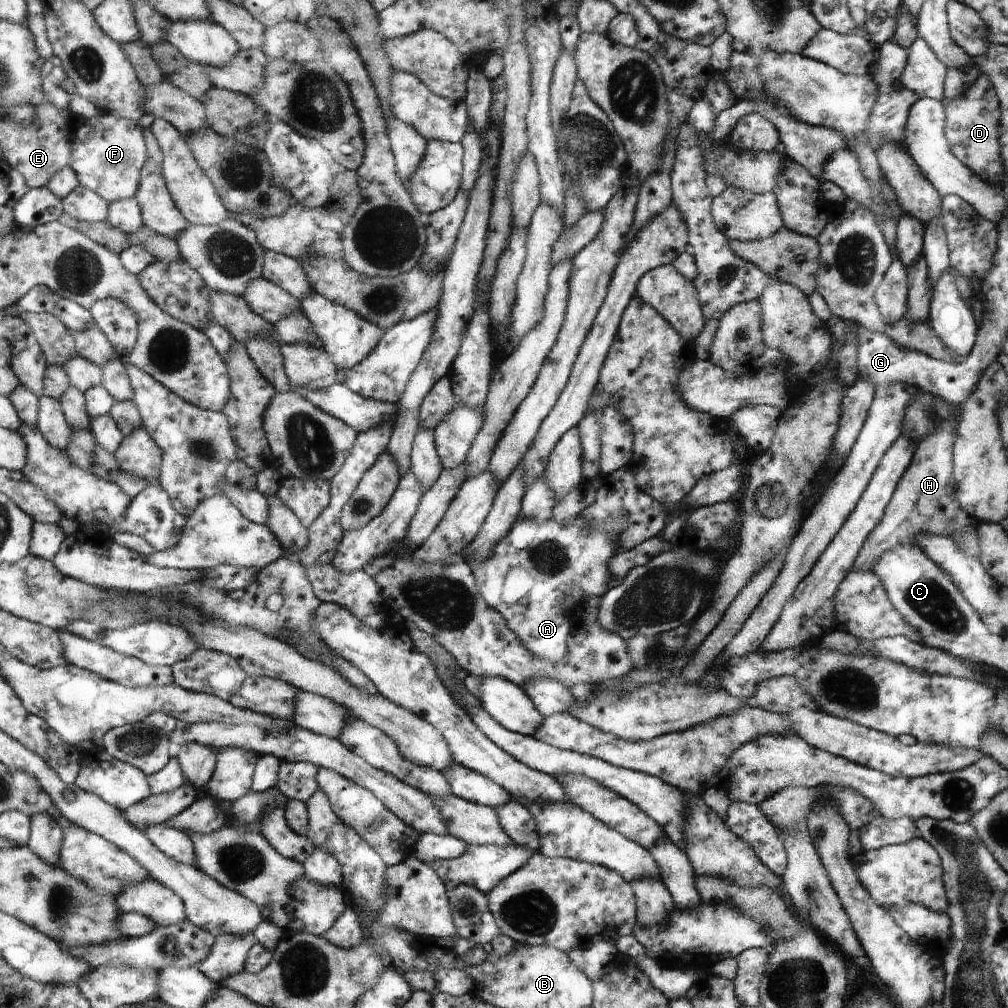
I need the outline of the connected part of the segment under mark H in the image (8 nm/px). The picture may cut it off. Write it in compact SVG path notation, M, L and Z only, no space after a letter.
M952 422L950 428L938 430L917 443L908 470L896 485L882 520L866 538L852 570L872 573L874 564L886 550L894 552L901 546L916 545L918 538L925 537L926 534L951 536L958 512L962 512L957 498L958 482L953 478L953 445L956 440L956 424Z

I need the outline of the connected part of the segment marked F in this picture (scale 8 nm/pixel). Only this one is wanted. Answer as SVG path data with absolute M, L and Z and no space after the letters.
M103 113L87 119L79 128L77 140L71 167L80 176L82 185L98 192L111 203L138 196L142 168L148 162L144 128L138 122Z

